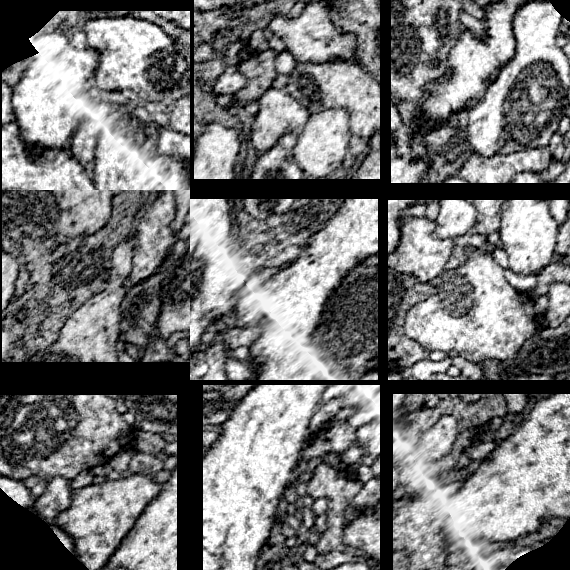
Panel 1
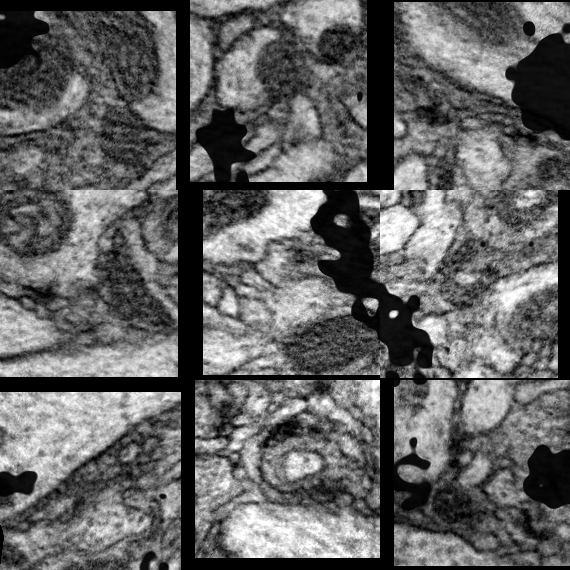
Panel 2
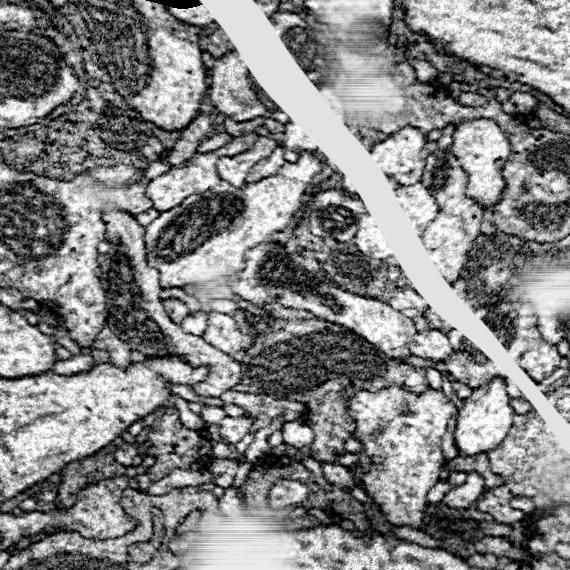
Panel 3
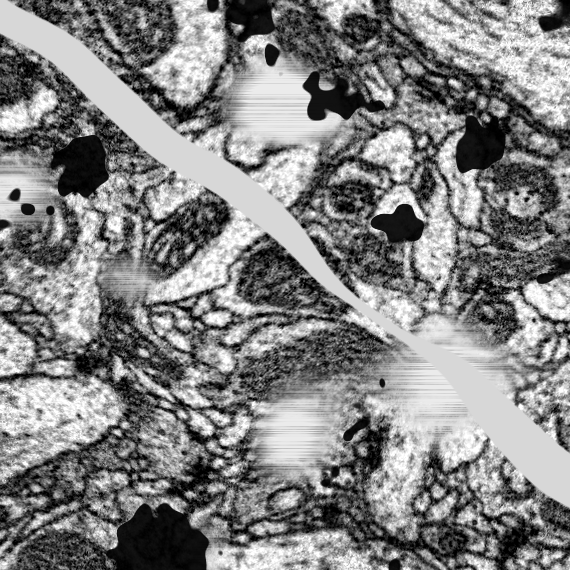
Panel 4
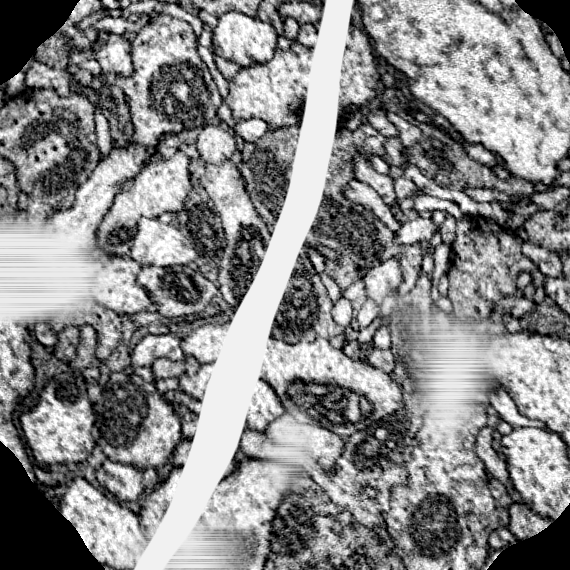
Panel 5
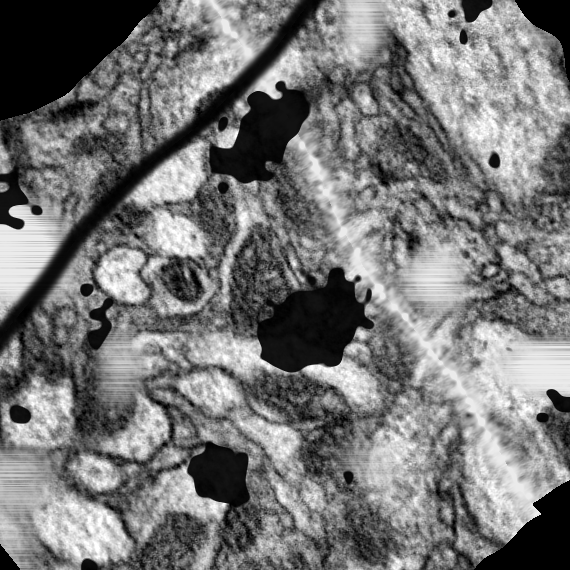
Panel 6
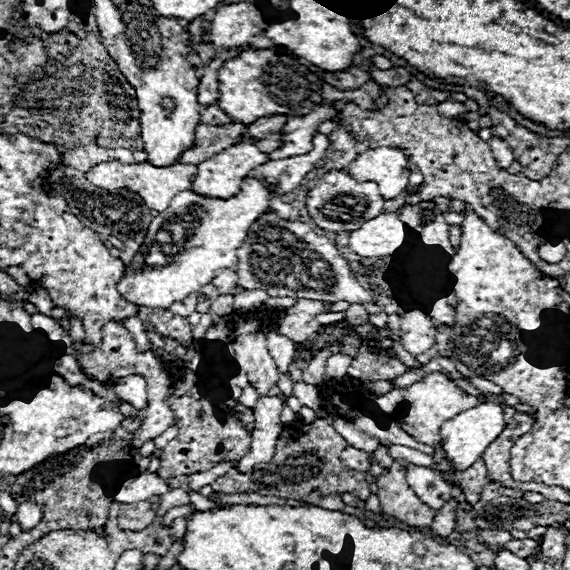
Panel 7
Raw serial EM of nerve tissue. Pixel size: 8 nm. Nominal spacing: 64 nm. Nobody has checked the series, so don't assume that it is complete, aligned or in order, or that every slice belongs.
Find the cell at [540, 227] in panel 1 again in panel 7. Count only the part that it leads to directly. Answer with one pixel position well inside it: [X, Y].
[467, 436]

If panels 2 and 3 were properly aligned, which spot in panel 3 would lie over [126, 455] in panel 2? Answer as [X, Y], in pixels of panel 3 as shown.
[121, 456]

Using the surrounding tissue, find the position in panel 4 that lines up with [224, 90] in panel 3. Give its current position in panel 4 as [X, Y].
[253, 45]

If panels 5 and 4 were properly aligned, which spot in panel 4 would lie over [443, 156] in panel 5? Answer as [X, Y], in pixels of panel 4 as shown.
[278, 495]

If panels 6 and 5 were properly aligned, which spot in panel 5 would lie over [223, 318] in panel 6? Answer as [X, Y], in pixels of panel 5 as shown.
[226, 316]

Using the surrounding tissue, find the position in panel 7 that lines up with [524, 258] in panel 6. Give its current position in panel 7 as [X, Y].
[143, 497]

